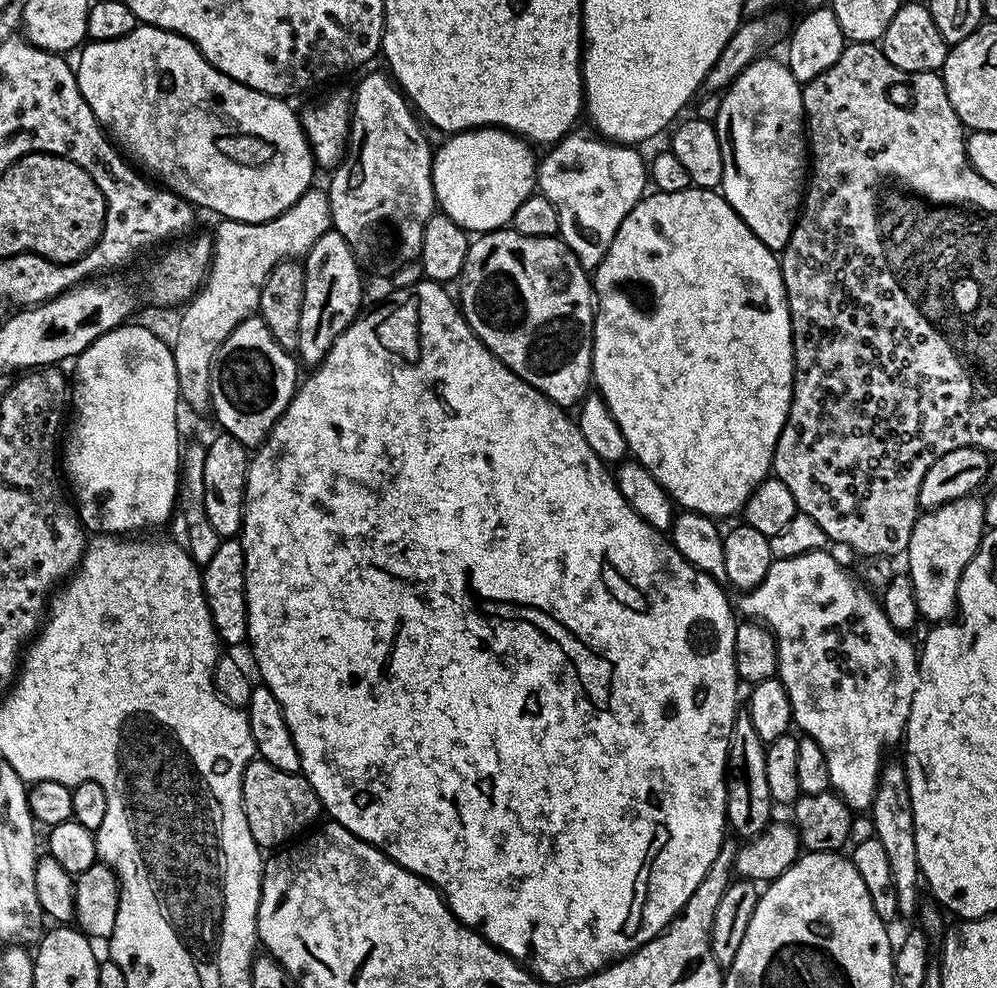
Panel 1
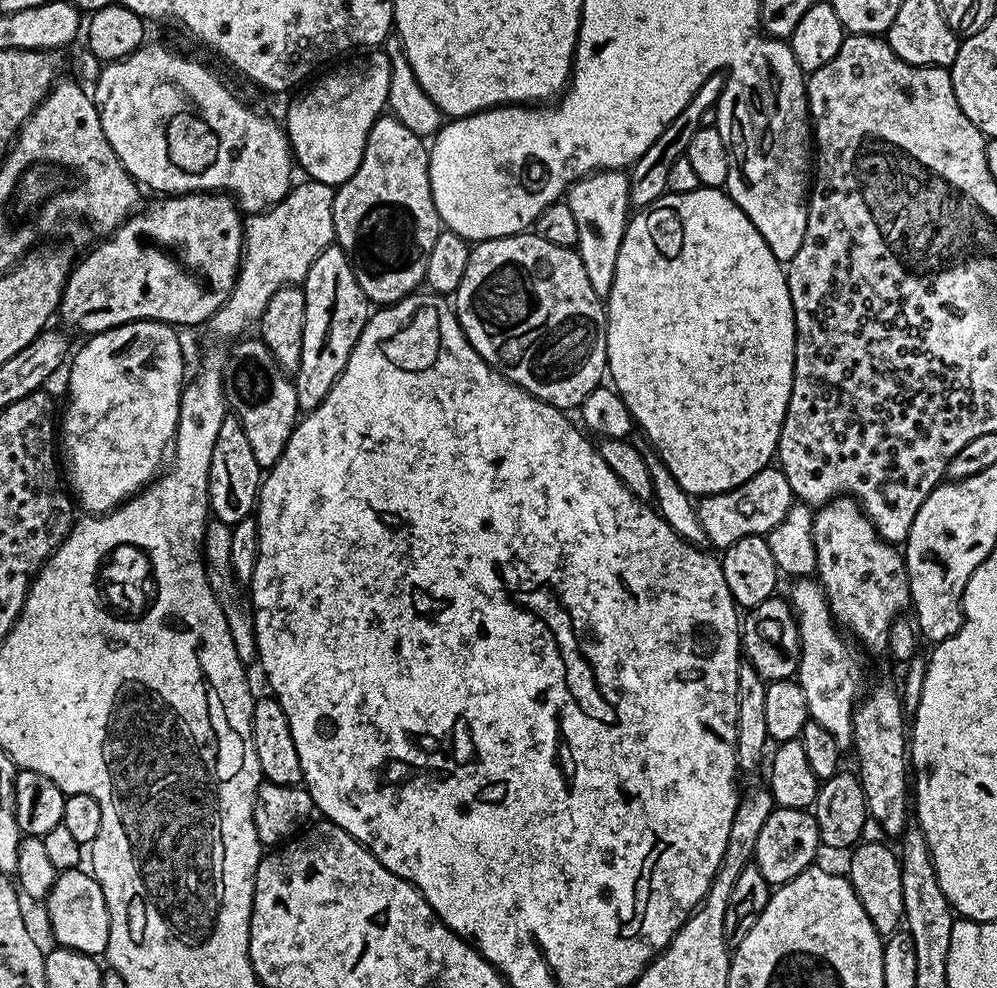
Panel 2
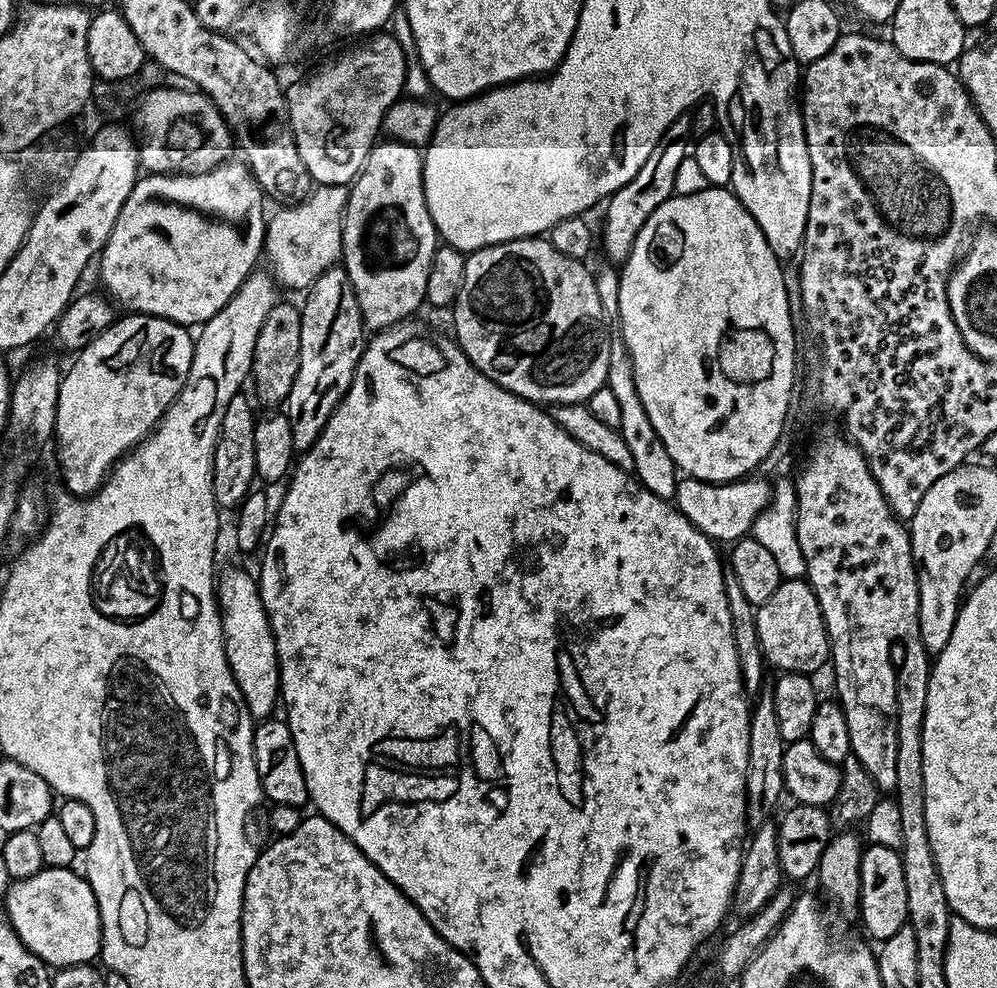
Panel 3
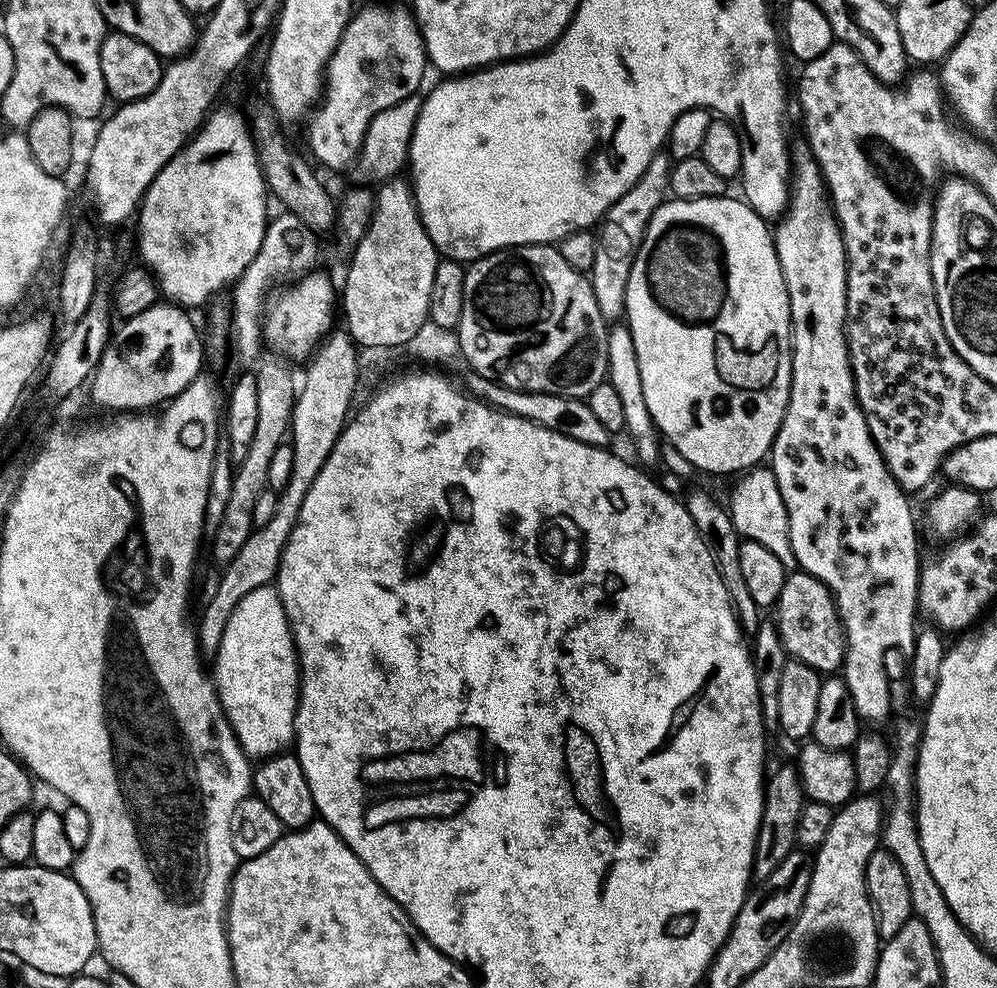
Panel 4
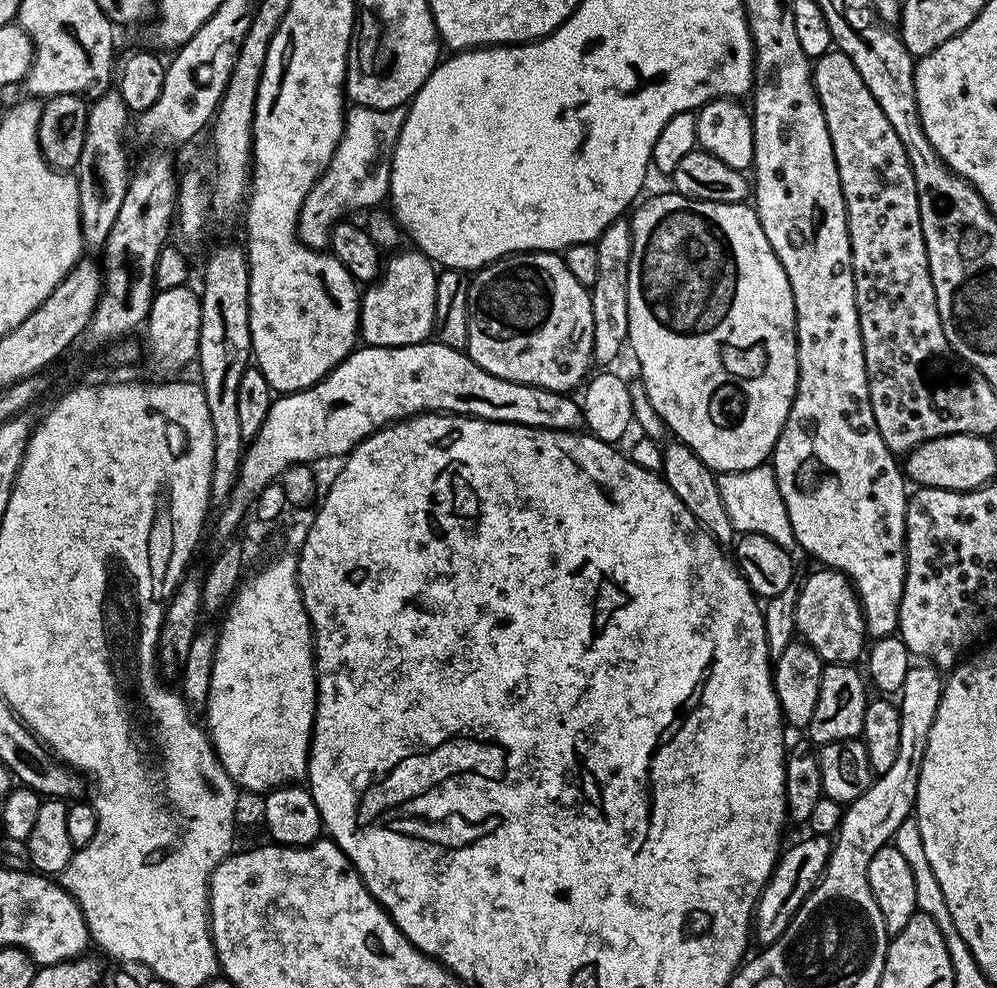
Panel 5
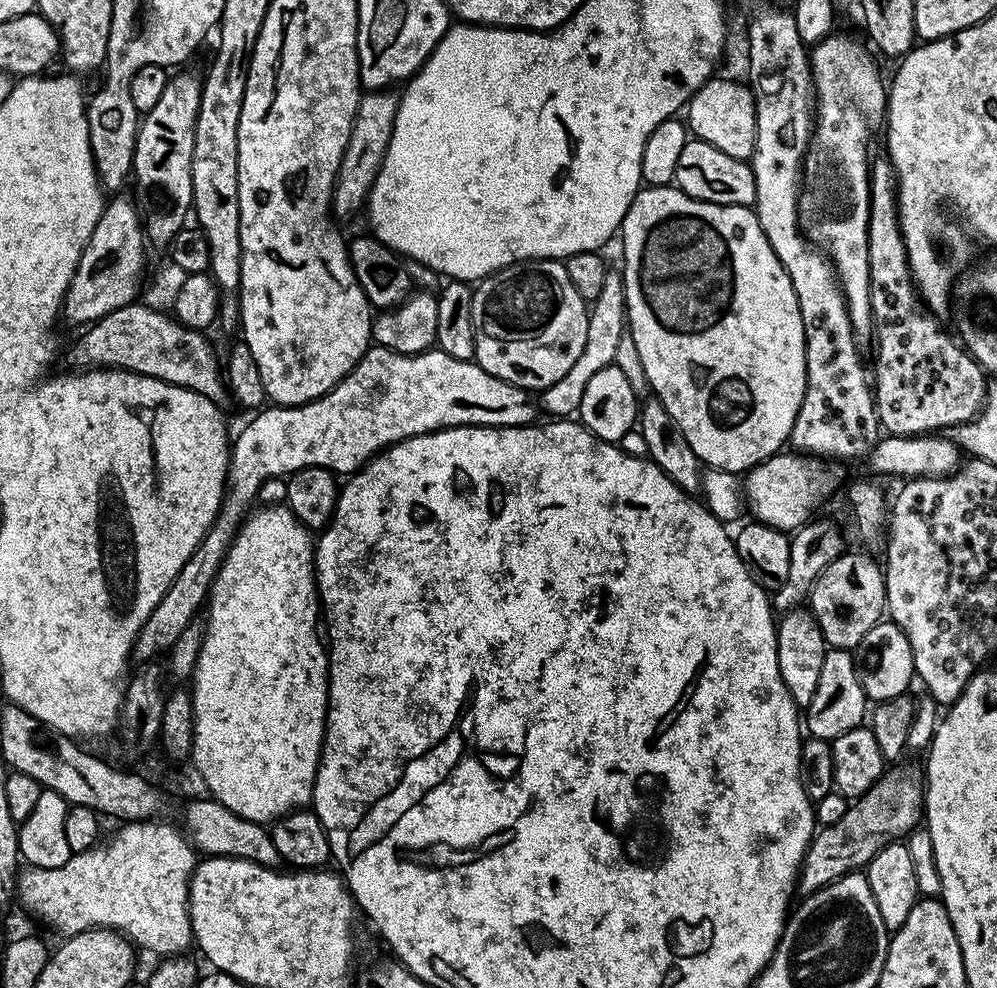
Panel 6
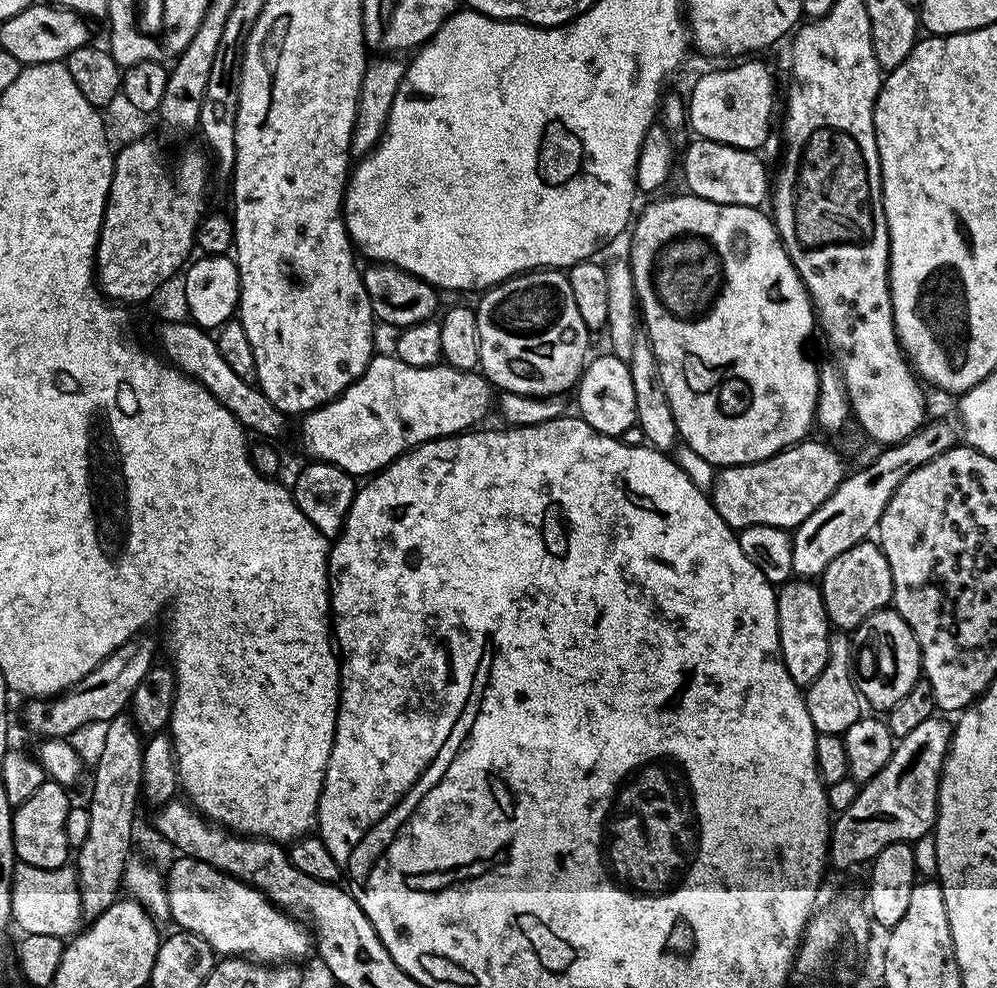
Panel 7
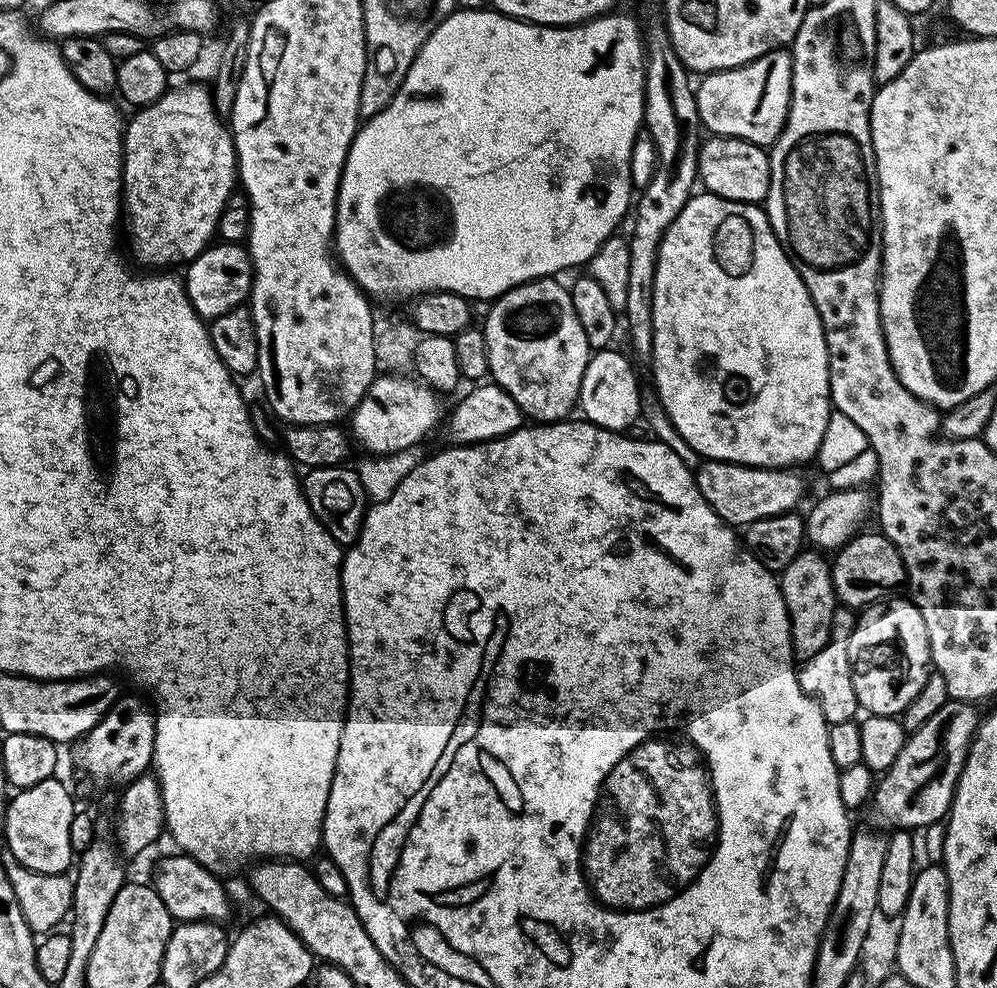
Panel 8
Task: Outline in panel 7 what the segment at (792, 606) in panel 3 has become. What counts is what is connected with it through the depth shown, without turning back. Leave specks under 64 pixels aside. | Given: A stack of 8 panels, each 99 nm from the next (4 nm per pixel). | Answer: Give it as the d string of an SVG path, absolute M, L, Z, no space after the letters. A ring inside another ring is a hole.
M865 542L850 546L819 577L820 593L826 606L831 627L836 630L854 630L870 614L892 604L892 575L879 543Z

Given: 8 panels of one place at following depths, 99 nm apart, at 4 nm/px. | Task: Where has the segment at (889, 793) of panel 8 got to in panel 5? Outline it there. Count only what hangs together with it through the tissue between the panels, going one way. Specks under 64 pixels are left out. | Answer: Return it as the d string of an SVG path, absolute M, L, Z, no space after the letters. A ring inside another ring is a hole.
M810 834L809 837L798 841L781 853L771 878L767 881L763 891L757 897L754 909L753 923L754 938L767 946L784 935L786 926L790 924L794 914L800 909L802 902L816 887L817 881L824 875L828 865L829 854L832 852L831 839L827 836Z

